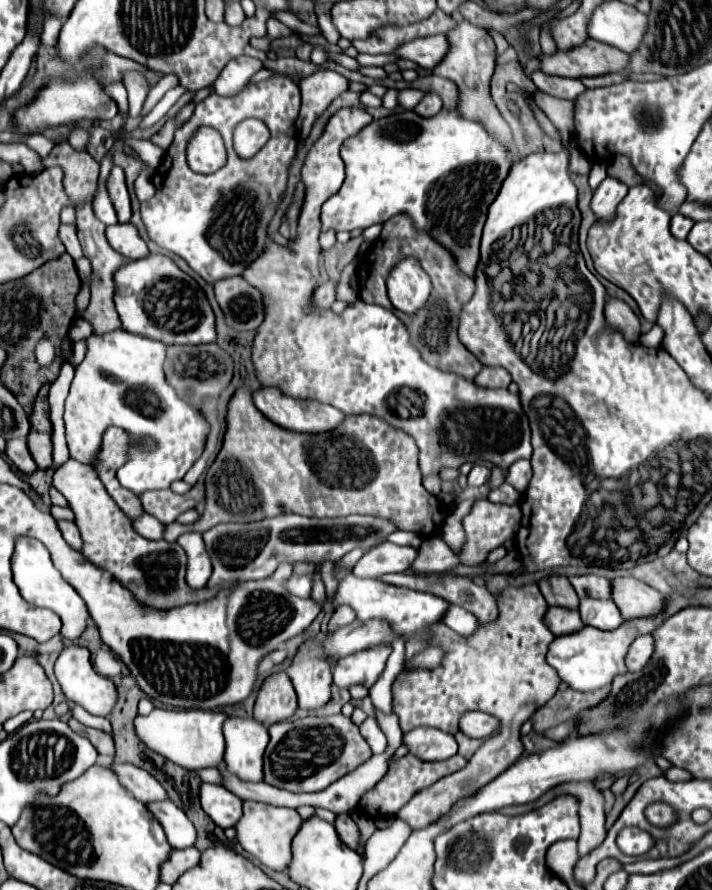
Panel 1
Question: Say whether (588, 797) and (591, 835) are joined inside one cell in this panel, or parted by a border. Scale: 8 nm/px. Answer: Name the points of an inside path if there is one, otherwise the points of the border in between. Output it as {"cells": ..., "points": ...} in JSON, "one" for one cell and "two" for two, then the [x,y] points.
{"cells":"one","points":[[589,835]]}

